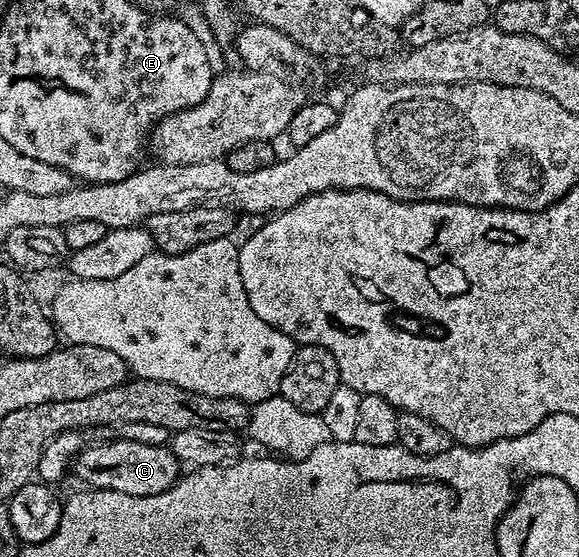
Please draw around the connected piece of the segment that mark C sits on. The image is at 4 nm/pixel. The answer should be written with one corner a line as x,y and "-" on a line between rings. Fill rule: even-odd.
124,437
114,440
103,441
100,445
91,445
88,449
78,450
73,461
73,473
75,469
76,475
87,484
84,486
95,491
148,497
169,493
174,485
178,485
181,463
177,455
173,455
170,447
137,443

